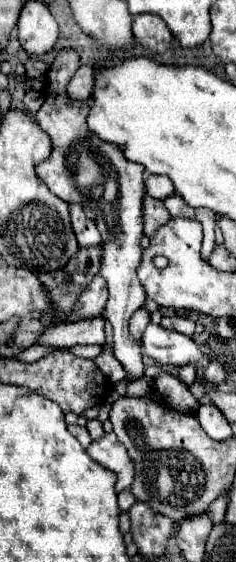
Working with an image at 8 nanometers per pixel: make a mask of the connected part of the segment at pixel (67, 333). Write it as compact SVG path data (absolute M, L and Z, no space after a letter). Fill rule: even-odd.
M96 318L96 320L82 320L44 328L44 334L42 338L38 338L36 344L50 348L72 348L76 345L104 346L105 341L104 318Z

